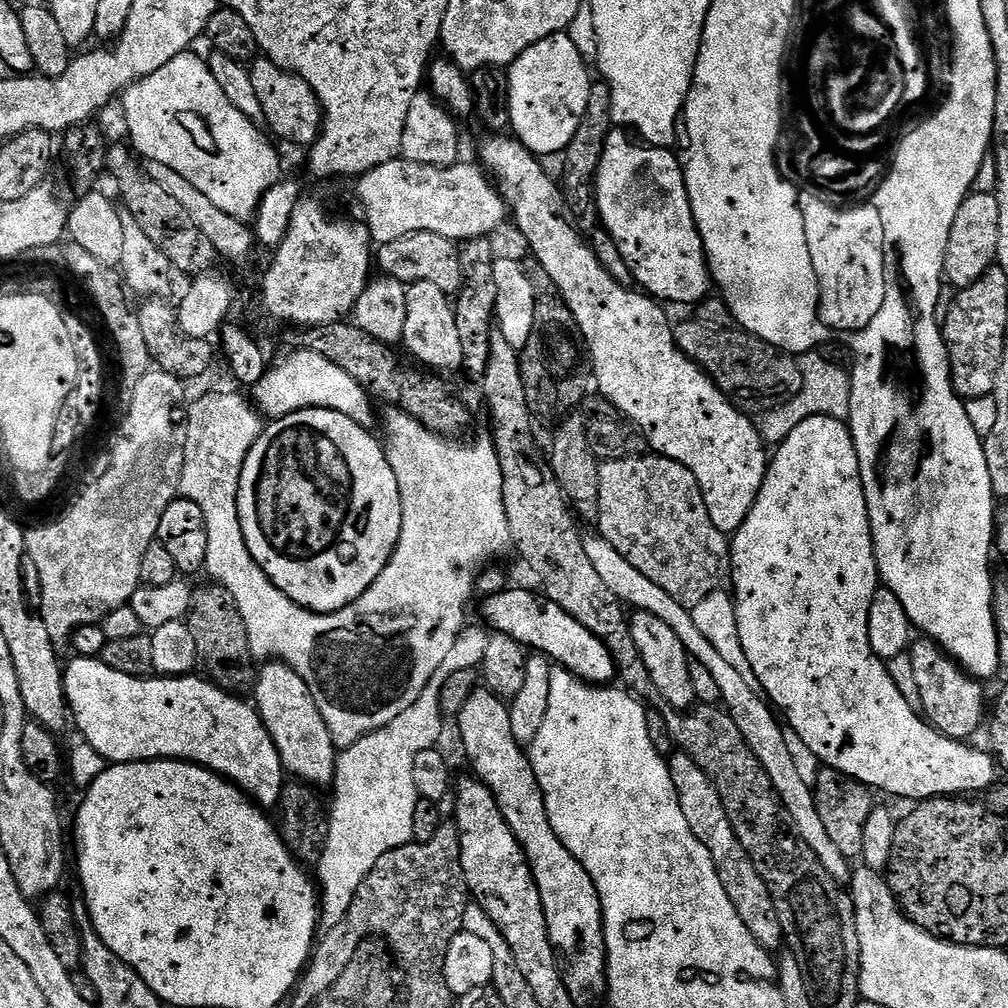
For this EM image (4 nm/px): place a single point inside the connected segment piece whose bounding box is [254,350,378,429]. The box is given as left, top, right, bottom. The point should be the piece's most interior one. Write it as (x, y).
(304, 380)

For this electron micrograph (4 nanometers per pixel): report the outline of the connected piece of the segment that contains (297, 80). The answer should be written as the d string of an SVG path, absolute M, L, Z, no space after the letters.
M267 58L253 59L248 73L250 82L254 82L254 90L258 93L267 129L269 127L273 132L271 135L277 141L285 140L288 144L315 144L324 127L324 107L311 86L301 76Z

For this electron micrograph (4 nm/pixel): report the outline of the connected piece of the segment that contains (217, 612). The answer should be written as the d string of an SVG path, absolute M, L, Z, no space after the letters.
M219 582L209 583L209 588L204 588L192 597L192 608L188 611L186 622L190 626L190 634L194 634L194 646L198 646L198 664L211 680L220 688L233 694L248 694L255 689L258 675L257 665L252 659L250 638L246 634L246 622L242 622L242 614L238 610L238 602L224 589Z

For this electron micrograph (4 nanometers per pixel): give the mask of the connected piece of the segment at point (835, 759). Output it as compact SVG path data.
M811 416L802 422L802 426L794 429L794 434L790 434L790 438L778 445L771 457L766 478L762 482L762 490L746 522L742 522L740 529L731 537L730 547L730 584L732 580L733 586L736 587L734 599L738 618L738 638L742 638L742 650L746 650L746 658L750 658L750 666L758 678L763 695L779 709L782 716L784 711L783 719L787 727L793 728L798 738L802 738L802 742L806 742L806 746L814 750L821 765L836 768L842 774L867 784L869 789L877 793L889 792L892 796L901 796L904 800L912 800L911 802L923 802L937 796L976 794L972 792L984 794L997 783L998 764L993 753L988 750L979 752L978 749L971 748L971 743L951 740L949 736L943 736L938 729L933 728L917 709L910 706L910 702L906 702L902 690L898 690L894 678L890 678L887 663L879 660L870 646L870 602L874 602L874 594L877 588L881 587L882 581L876 565L870 514L866 510L866 494L858 466L858 450L845 421L836 420L832 416Z

